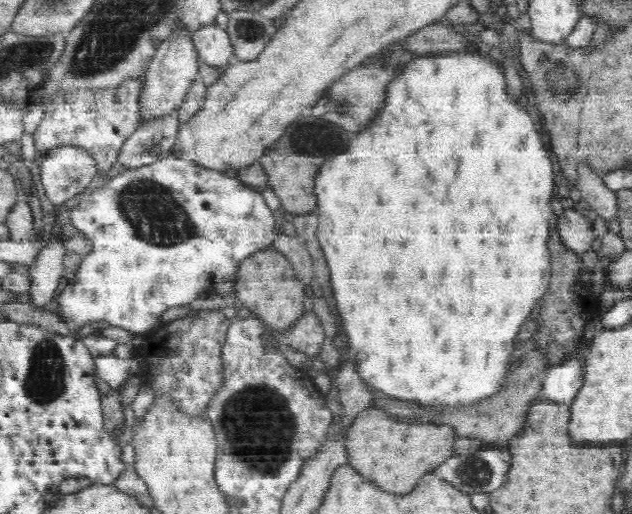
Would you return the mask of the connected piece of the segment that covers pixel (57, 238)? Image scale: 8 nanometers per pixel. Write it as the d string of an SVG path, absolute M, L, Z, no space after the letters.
M63 203L54 207L54 222L52 235L48 243L35 256L34 262L30 263L28 279L28 297L32 310L36 312L50 312L46 305L50 305L56 297L58 281L63 275L63 259L67 253L66 240L62 231L62 225L72 223L72 209L66 209Z

